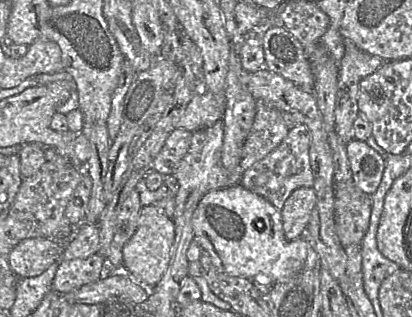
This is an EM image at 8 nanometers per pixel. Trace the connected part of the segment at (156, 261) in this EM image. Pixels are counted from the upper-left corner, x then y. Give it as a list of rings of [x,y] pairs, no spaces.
[[[143,206],[137,222],[137,228],[123,247],[123,265],[136,281],[154,287],[165,274],[172,255],[175,239],[173,214],[171,218],[164,210]]]

